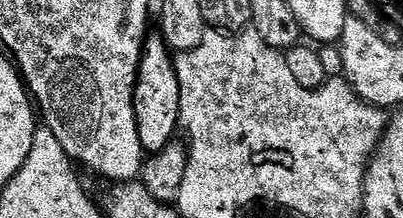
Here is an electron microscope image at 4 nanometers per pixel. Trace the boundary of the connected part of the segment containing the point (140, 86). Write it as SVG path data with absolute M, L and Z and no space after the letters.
M153 32L143 43L139 60L138 78L134 92L134 110L138 122L138 136L146 153L159 153L176 134L180 114L180 73L177 74L172 60L173 54L160 33Z

